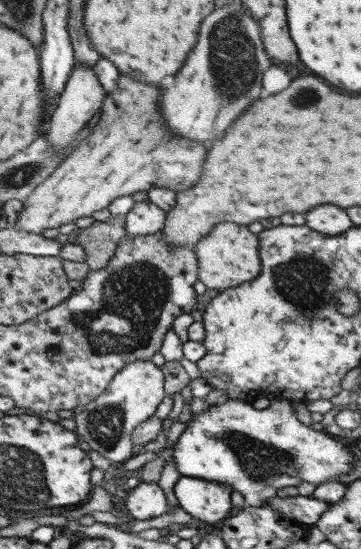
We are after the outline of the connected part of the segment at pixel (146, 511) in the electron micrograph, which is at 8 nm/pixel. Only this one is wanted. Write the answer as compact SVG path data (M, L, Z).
M158 482L138 484L125 501L125 511L136 520L152 519L169 511L166 493Z

